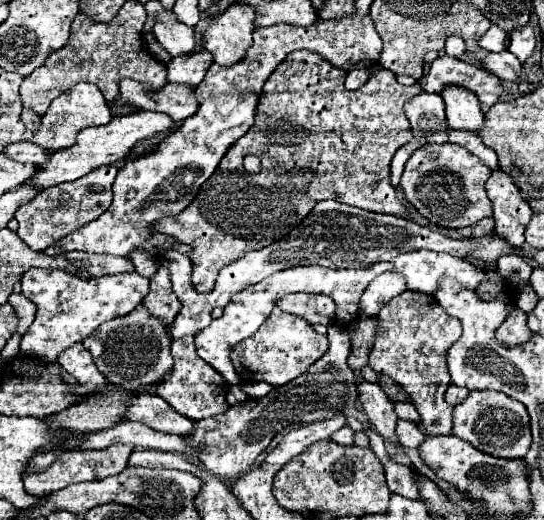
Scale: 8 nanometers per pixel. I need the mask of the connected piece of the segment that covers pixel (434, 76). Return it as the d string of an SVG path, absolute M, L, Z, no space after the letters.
M439 56L431 62L429 72L419 78L419 82L425 92L441 92L447 86L463 86L477 94L479 102L483 104L483 110L487 112L501 96L501 80L483 70L481 66L451 58L451 56Z

